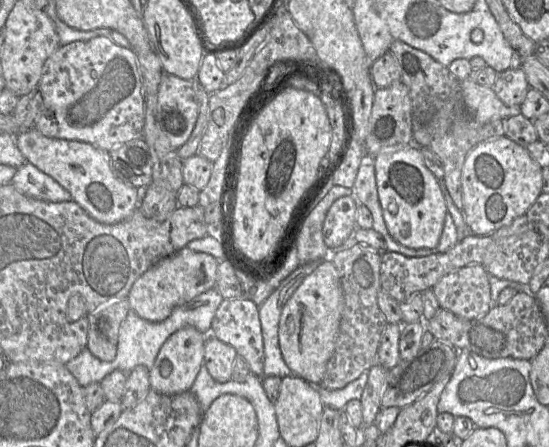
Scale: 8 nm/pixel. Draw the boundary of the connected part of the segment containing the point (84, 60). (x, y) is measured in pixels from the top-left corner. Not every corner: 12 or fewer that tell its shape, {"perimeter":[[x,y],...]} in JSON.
{"perimeter":[[106,36],[44,63],[33,128],[106,151],[143,138],[137,53]]}

